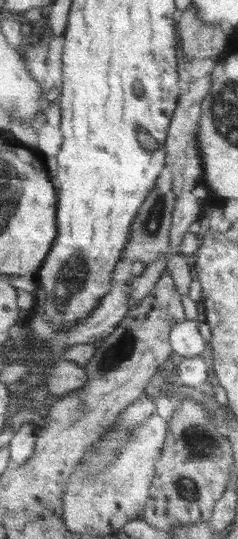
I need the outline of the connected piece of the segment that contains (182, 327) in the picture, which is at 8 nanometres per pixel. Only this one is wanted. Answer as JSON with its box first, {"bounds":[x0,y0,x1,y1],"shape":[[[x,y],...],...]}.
{"bounds":[169,319,207,357],"shape":[[[191,319],[176,324],[171,329],[169,340],[173,352],[181,357],[199,357],[203,350],[207,349],[198,329],[198,323]]]}

